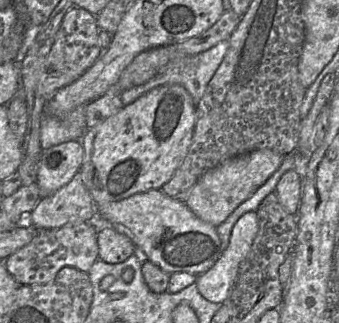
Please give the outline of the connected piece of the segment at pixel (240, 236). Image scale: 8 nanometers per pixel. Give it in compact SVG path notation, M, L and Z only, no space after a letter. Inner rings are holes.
M256 211L244 213L233 226L229 244L217 262L194 282L206 300L218 304L226 300L239 266L249 253L257 232Z

